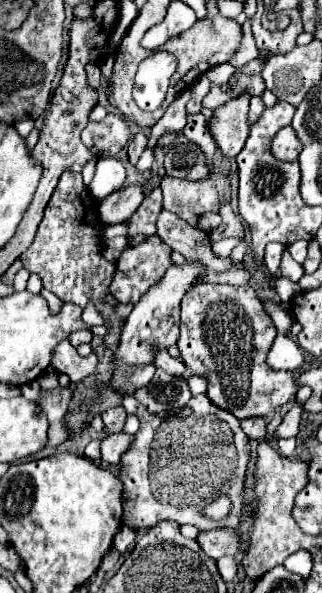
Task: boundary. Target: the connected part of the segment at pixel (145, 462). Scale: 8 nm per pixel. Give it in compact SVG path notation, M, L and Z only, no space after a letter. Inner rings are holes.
M199 394L189 400L185 406L185 416L159 416L159 414L149 414L133 396L125 396L123 408L127 414L137 414L141 426L139 432L135 434L135 442L129 448L129 452L123 454L121 458L121 472L119 480L125 486L125 502L123 502L123 524L139 530L139 528L151 528L161 520L179 520L181 524L195 524L201 530L211 530L211 528L239 528L241 516L239 516L240 505L244 503L245 497L245 472L247 464L251 458L251 448L249 448L249 438L239 426L239 420L231 416L229 412L217 408L207 400L207 394ZM219 494L229 494L232 501L232 509L225 520L209 520L201 514L201 508L211 504Z

